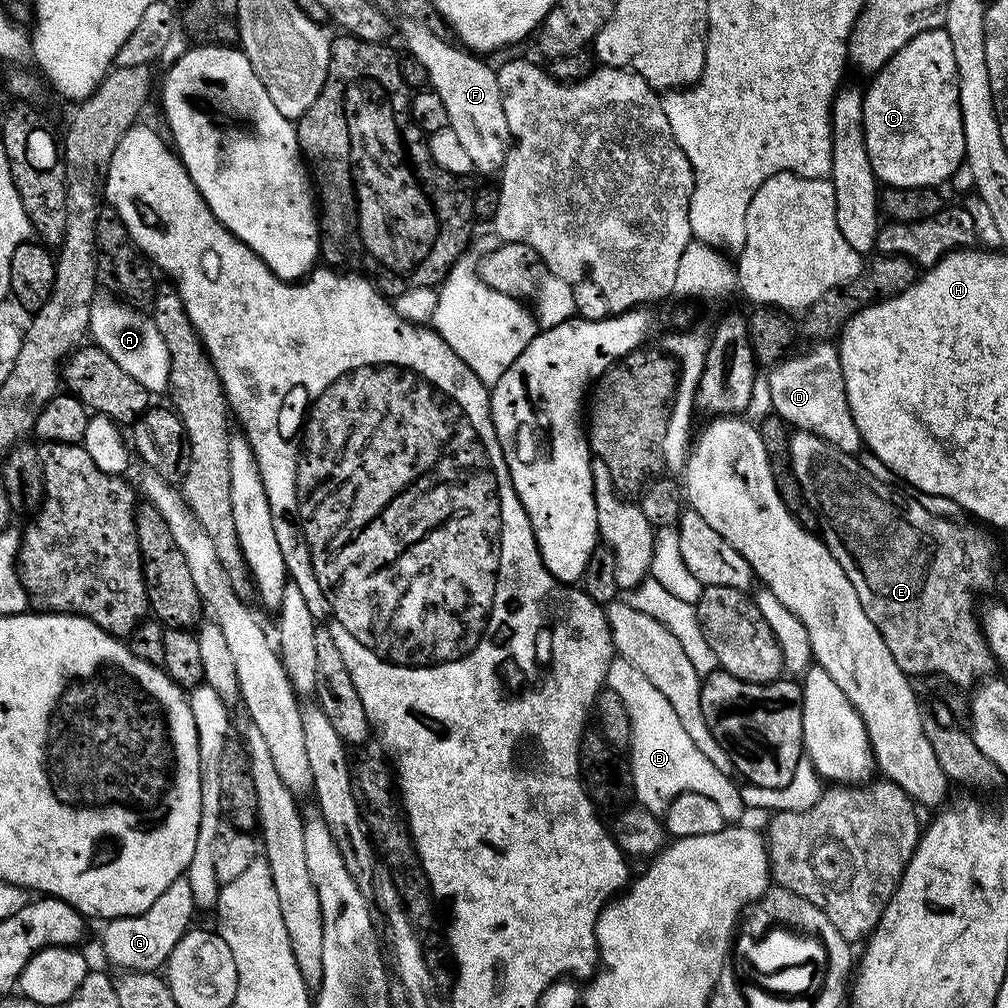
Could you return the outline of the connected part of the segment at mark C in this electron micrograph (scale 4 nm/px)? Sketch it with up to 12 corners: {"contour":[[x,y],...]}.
{"contour":[[926,30],[871,77],[866,154],[890,188],[965,163],[954,45]]}

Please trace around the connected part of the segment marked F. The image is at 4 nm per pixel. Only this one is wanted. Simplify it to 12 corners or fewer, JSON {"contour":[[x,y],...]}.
{"contour":[[401,19],[473,169],[504,167],[512,135],[495,69]]}

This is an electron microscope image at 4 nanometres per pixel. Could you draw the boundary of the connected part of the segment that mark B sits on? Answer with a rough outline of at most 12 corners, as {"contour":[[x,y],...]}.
{"contour":[[616,658],[639,807],[683,792],[745,811],[737,782],[694,746],[670,702]]}

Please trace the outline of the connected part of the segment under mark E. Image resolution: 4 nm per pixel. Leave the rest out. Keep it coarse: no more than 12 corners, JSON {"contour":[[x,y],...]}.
{"contour":[[813,433],[788,460],[912,678],[994,668],[985,529],[934,515]]}

